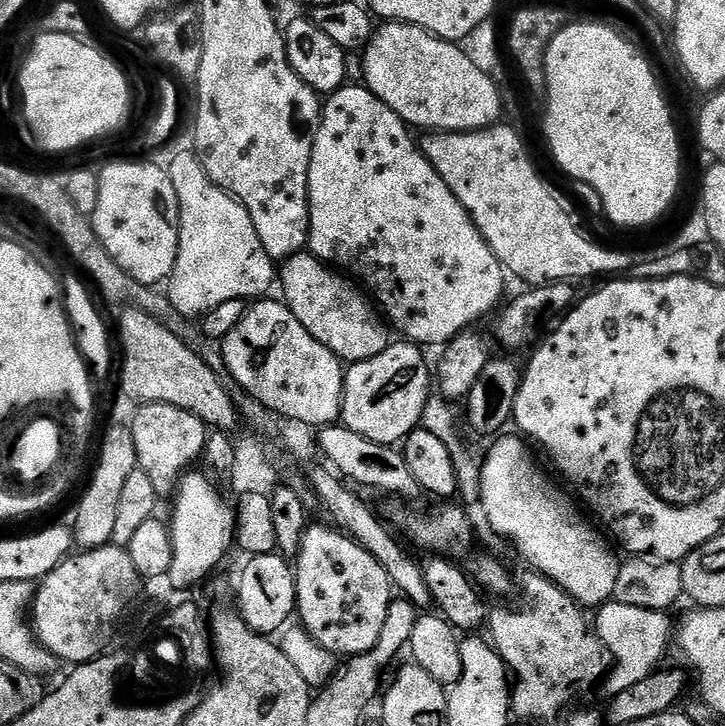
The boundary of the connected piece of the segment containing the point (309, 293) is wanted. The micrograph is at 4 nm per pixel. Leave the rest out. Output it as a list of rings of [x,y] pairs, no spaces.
[[[308,250],[283,261],[278,272],[278,284],[284,287],[283,303],[288,305],[294,318],[298,318],[308,333],[322,342],[322,346],[329,348],[341,362],[353,365],[382,354],[382,350],[386,350],[390,343],[390,328],[387,323],[380,324],[381,313],[373,307],[369,297],[347,279],[351,280]]]

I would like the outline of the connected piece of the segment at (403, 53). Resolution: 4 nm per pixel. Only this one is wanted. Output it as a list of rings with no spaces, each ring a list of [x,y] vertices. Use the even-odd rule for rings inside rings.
[[[384,22],[373,31],[372,41],[363,49],[363,56],[363,83],[413,129],[428,128],[424,130],[431,130],[433,133],[475,132],[478,128],[491,128],[499,121],[496,119],[501,119],[501,85],[496,85],[489,73],[478,70],[459,43],[431,36],[417,24]]]

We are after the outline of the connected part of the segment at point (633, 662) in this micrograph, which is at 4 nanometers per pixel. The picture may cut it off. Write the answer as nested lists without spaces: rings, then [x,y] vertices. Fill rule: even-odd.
[[[615,602],[599,605],[596,614],[594,631],[604,643],[605,653],[610,657],[610,671],[603,684],[605,683],[605,697],[611,698],[622,694],[622,690],[630,690],[630,686],[642,682],[642,678],[661,667],[664,647],[667,646],[668,639],[671,636],[673,639],[674,636],[674,620],[672,624],[668,617],[671,615],[667,611],[642,610],[640,606],[626,606]]]

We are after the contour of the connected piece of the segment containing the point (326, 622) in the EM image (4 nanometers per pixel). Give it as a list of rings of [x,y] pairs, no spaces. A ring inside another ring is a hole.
[[[312,524],[304,533],[294,571],[296,612],[316,644],[338,658],[360,656],[377,644],[394,589],[372,554],[339,529]]]

